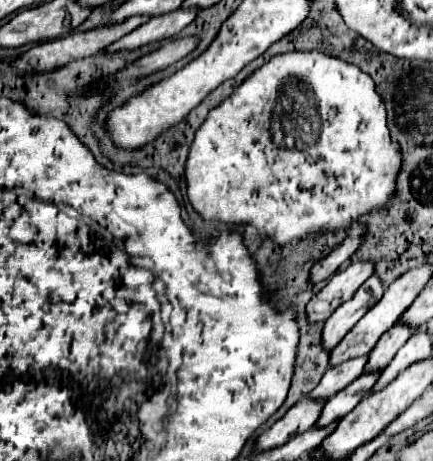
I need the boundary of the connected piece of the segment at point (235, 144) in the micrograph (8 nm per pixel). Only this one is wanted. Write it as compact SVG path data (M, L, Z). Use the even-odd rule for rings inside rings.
M291 51L285 55L277 55L273 57L269 63L265 63L261 69L257 69L249 79L245 79L243 85L239 85L235 89L235 93L223 101L217 109L213 109L209 113L209 117L205 119L205 123L199 127L199 131L195 133L195 141L191 143L191 151L187 157L187 165L185 165L185 177L187 177L187 195L191 199L193 209L203 217L203 219L219 219L220 222L226 224L246 223L253 226L259 233L268 235L275 243L285 245L295 237L301 237L307 231L339 231L339 229L349 229L351 223L359 221L359 217L367 215L373 209L385 207L389 197L395 191L395 177L397 171L401 167L401 157L399 157L399 145L395 145L395 141L391 141L389 137L389 129L387 129L387 113L385 113L385 105L381 101L381 97L375 91L375 83L369 75L365 75L359 67L345 63L341 59L335 57L327 57L323 53L317 51ZM291 85L305 85L307 91L311 91L315 105L311 105L311 117L307 117L309 107L301 105L301 99L293 99L297 97L295 93L285 93L285 89Z

